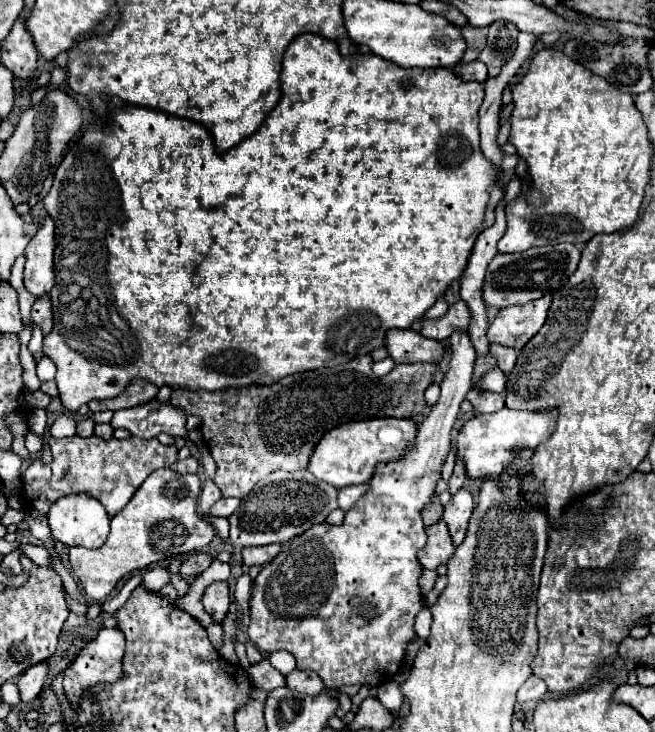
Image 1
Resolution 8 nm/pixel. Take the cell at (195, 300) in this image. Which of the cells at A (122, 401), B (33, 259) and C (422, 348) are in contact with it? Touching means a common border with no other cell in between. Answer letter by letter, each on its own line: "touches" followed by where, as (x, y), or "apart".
A: touches (125, 388)
B: touches (53, 253)
C: touches (394, 328)

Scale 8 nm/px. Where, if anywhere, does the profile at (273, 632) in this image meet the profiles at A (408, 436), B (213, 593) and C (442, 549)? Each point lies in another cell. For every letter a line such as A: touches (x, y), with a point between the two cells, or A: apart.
A: touches (397, 459)
B: apart
C: touches (420, 548)

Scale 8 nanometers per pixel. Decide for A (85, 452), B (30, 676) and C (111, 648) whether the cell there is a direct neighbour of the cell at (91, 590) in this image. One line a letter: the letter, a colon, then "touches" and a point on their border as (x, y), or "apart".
A: touches (137, 488)
B: apart
C: apart

